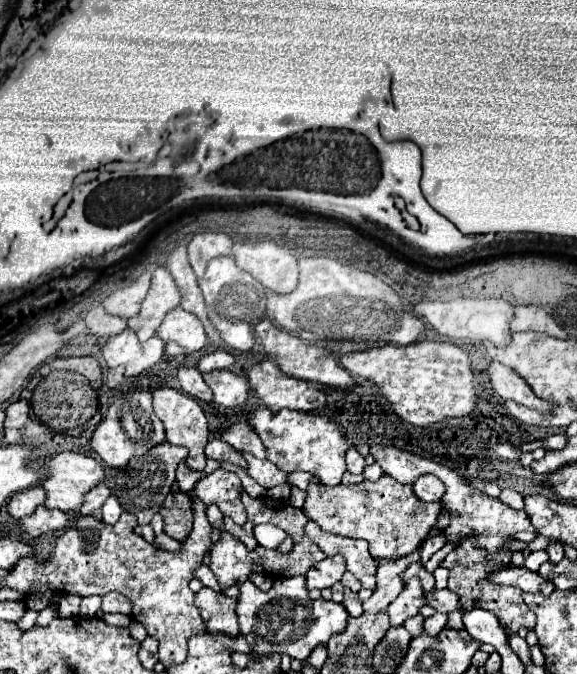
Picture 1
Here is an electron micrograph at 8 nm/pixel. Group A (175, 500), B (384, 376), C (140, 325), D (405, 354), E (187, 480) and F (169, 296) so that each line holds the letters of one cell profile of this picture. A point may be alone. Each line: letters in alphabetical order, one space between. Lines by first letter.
A
B D
C F
E

